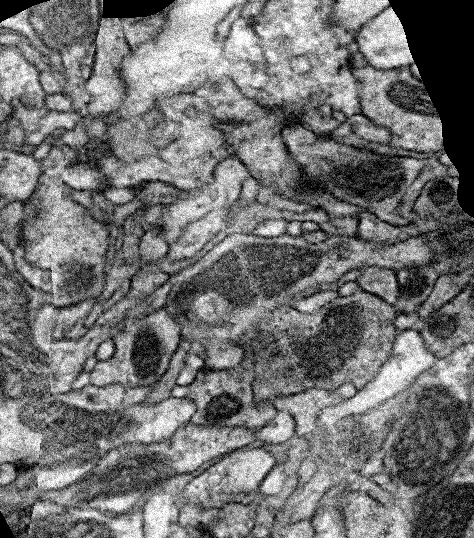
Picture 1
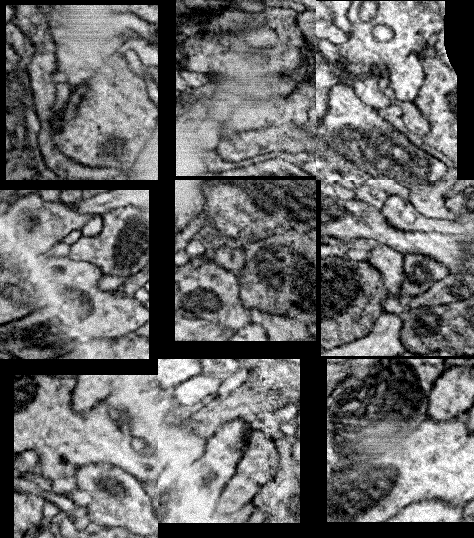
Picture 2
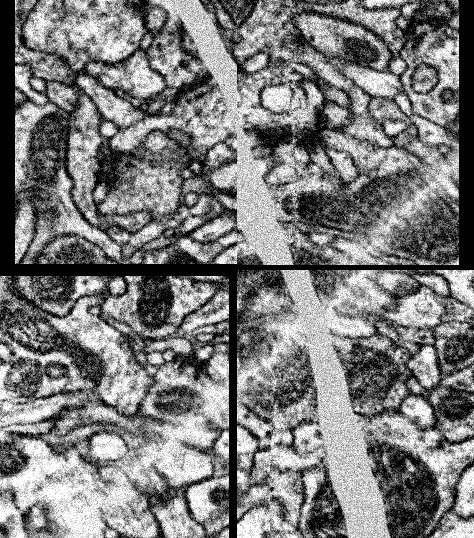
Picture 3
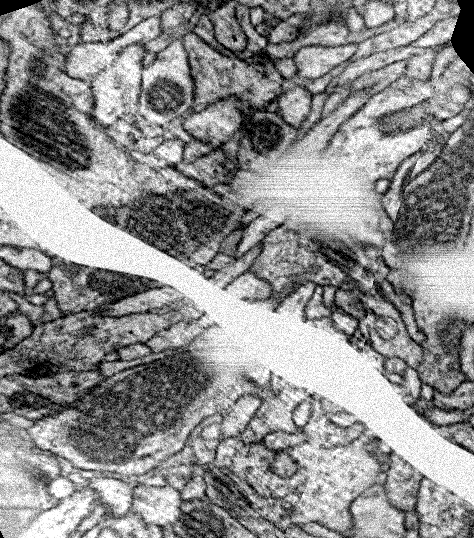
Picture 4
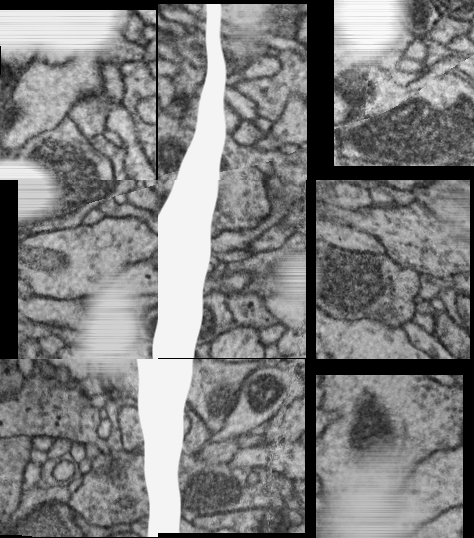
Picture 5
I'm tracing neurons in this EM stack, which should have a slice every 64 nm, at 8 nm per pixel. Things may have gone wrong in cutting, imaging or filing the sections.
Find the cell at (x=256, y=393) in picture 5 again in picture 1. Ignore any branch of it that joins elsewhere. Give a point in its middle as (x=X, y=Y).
(x=271, y=486)

